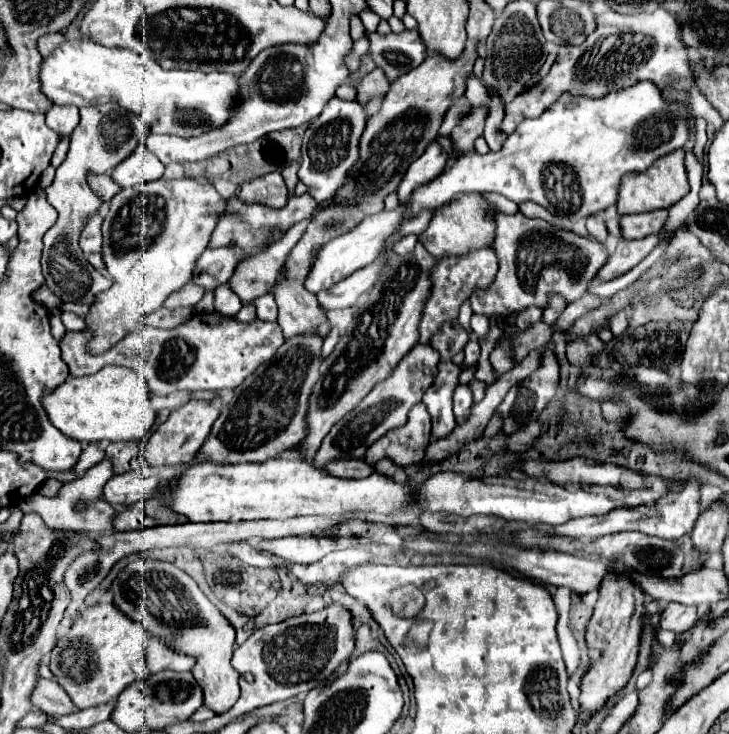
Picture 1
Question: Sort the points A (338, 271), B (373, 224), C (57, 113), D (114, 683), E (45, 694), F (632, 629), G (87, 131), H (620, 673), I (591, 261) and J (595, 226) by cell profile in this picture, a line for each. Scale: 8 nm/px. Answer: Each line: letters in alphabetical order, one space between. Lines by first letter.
A B
C
D
E
F H
G
I
J

